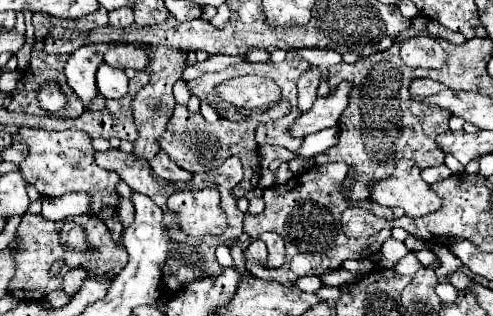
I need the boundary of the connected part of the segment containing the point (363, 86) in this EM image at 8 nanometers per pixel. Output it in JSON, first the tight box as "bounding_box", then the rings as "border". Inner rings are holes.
{"bounding_box":[316,43,452,201],"border":[[[394,43],[388,51],[362,57],[354,65],[338,63],[328,69],[326,81],[330,91],[334,91],[340,81],[348,81],[352,91],[348,95],[348,107],[338,119],[340,137],[336,147],[316,155],[316,161],[344,161],[354,167],[356,181],[350,187],[350,201],[368,201],[372,187],[378,181],[388,179],[402,157],[416,161],[420,169],[444,163],[444,153],[436,147],[436,135],[448,131],[448,121],[452,115],[442,111],[438,105],[422,105],[410,99],[408,85],[416,77],[426,77],[426,73],[424,69],[406,67],[398,53],[400,45]],[[432,127],[434,133],[426,133],[432,131]]]}

